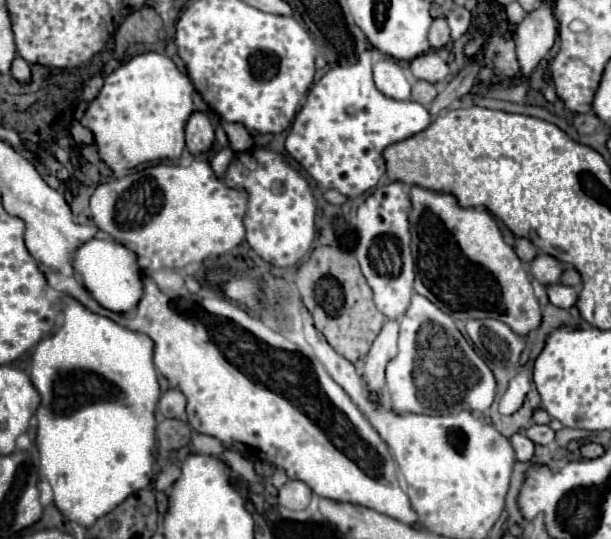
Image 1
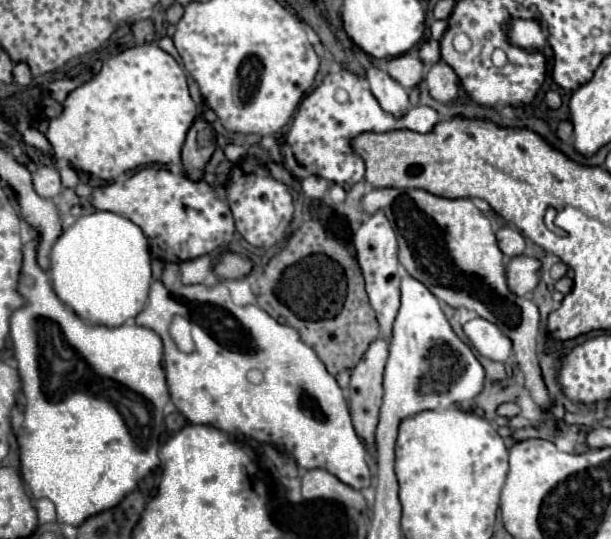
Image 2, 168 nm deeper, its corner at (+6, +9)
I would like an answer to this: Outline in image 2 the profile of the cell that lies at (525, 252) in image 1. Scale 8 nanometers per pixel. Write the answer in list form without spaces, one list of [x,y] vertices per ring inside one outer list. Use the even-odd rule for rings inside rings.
[[[500,227],[500,229],[496,231],[496,241],[498,241],[500,251],[502,251],[508,259],[522,255],[524,249],[526,249],[524,237],[522,237],[516,229],[512,229],[512,227]]]

